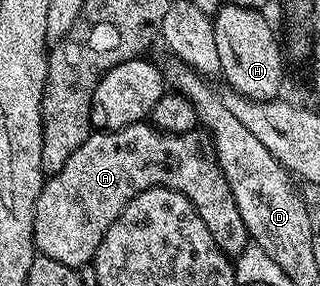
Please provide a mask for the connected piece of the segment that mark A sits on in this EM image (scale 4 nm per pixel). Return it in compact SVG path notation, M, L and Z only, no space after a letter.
M134 123L120 131L96 130L64 167L44 182L33 221L35 250L44 260L82 268L94 260L104 233L130 199L150 187L168 187L180 191L195 206L195 212L213 233L213 241L227 256L239 256L249 242L247 220L241 217L223 168L210 134L199 129L169 135L150 125Z

